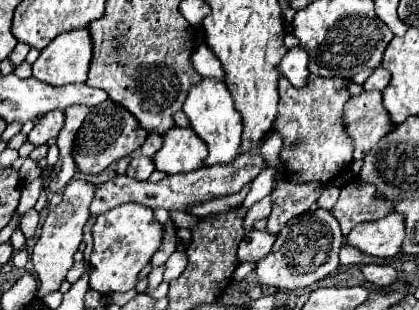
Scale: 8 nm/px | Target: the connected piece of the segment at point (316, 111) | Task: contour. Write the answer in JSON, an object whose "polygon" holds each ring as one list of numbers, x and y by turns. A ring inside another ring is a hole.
{"polygon":[[310,74,307,85,297,88,285,77,279,79,279,111,275,119,275,131,283,139,281,161,285,163,285,175,289,183,327,183,337,177,339,171,345,171,351,165,353,137,343,123,343,107,351,99,347,89,349,83,349,79,341,77,325,79]]}

